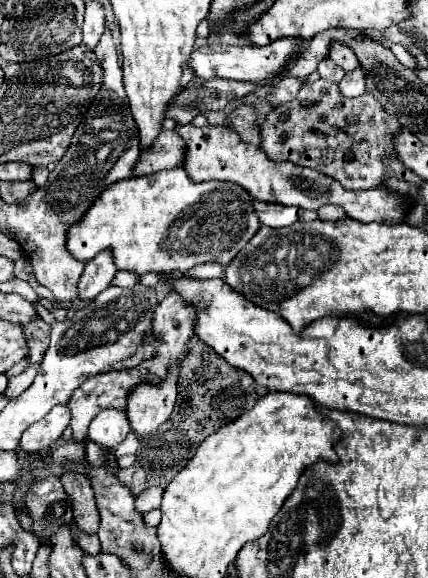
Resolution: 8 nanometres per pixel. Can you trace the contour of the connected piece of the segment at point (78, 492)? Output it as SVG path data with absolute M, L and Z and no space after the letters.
M65 470L61 476L61 484L69 496L73 508L73 520L85 534L97 534L99 528L99 512L95 508L95 498L91 484L85 476Z

